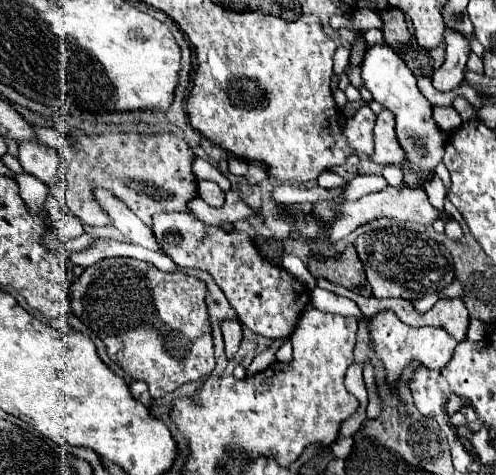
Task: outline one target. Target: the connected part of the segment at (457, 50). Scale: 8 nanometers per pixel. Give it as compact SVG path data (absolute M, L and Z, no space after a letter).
M446 29L446 59L442 67L432 75L432 83L438 91L452 91L462 85L468 55L470 55L470 39L462 37L462 33Z

